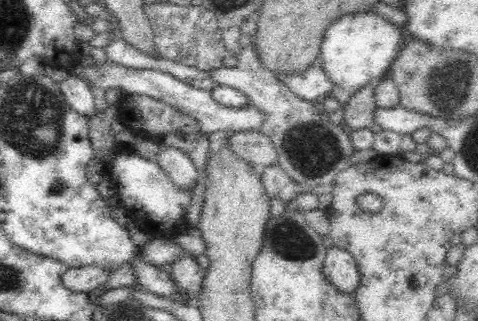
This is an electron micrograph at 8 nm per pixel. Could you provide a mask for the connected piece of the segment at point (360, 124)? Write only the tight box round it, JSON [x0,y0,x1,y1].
[340,78,381,132]

